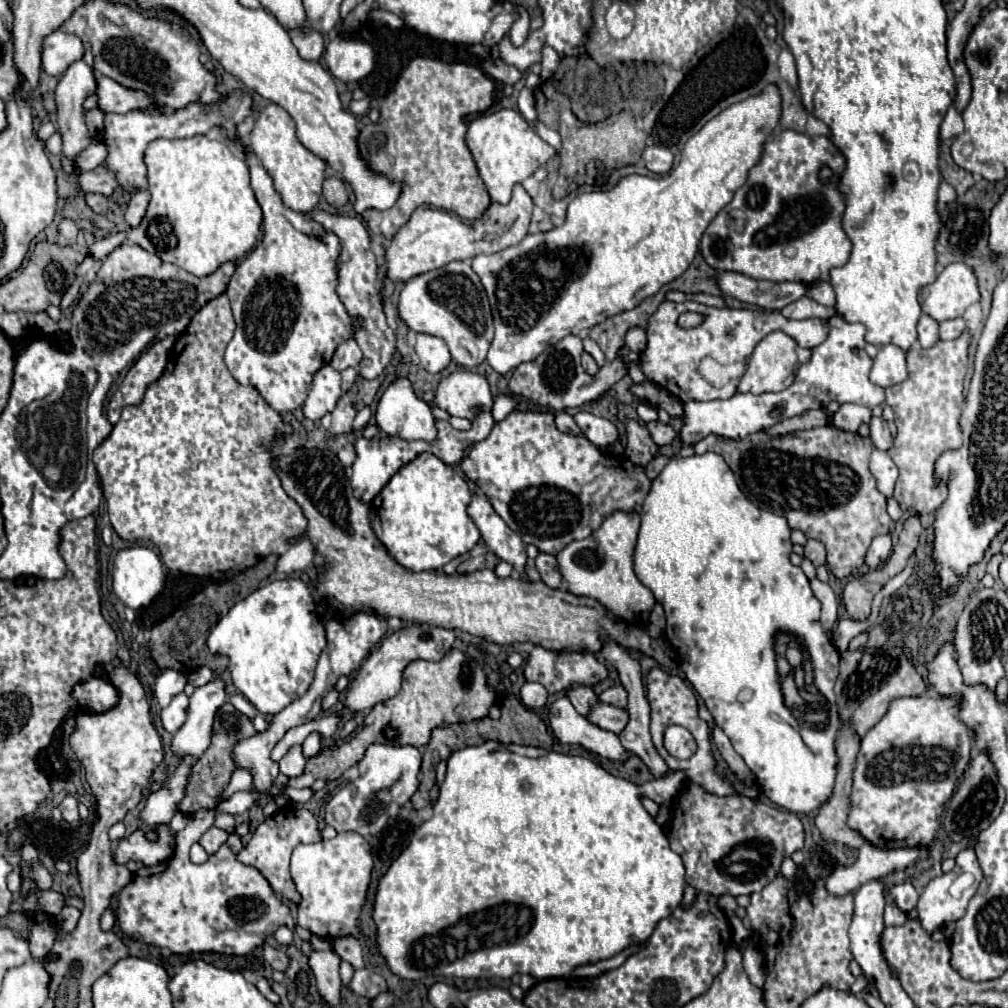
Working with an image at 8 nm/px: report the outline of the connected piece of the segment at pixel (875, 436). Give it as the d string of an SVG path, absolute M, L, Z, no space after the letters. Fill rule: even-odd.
M872 416L872 420L870 420L870 438L872 438L874 446L880 448L880 450L888 450L892 446L892 436L890 436L890 430L888 430L888 424L886 424L884 418Z

